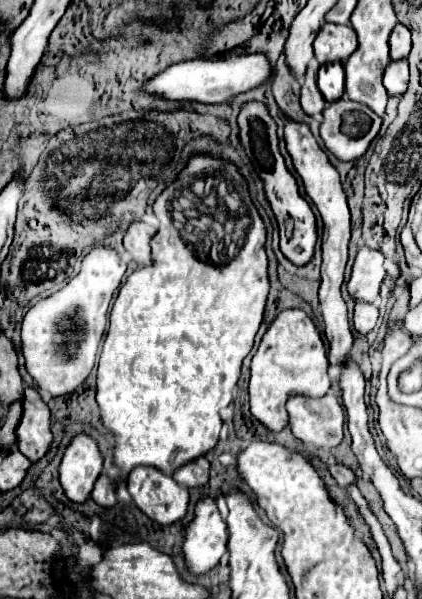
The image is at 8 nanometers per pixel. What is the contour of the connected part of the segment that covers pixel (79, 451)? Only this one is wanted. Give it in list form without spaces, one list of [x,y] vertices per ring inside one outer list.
[[[77,436],[77,438],[71,442],[71,446],[65,450],[63,462],[61,462],[61,466],[59,466],[59,476],[61,476],[63,492],[67,492],[67,494],[79,494],[79,492],[83,492],[81,498],[69,498],[71,502],[83,504],[83,502],[91,496],[93,484],[95,484],[95,480],[99,478],[101,468],[103,468],[103,458],[101,458],[101,452],[99,452],[99,448],[97,448],[97,442],[91,440],[89,436]]]

